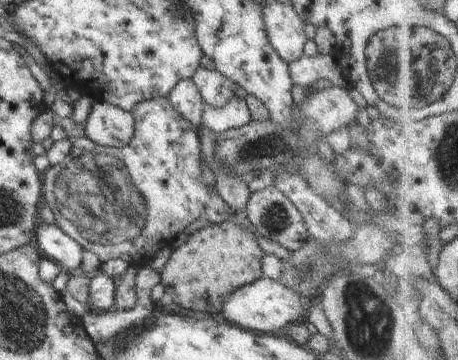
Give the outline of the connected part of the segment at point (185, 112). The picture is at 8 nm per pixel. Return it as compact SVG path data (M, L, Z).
M181 79L171 89L168 96L169 102L179 111L179 114L189 121L192 126L202 125L201 111L203 111L202 96L197 91L191 79Z

